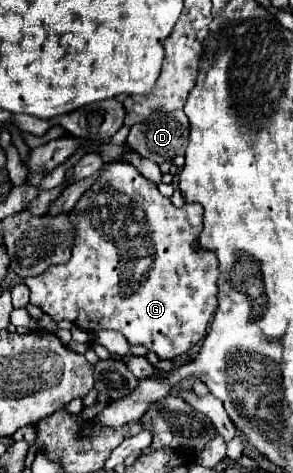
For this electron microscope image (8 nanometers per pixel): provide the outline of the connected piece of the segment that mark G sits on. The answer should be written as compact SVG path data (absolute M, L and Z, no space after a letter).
M114 161L70 211L70 221L76 225L72 259L66 265L52 265L38 277L24 279L32 305L40 307L56 323L66 319L88 333L100 329L118 331L130 345L144 345L160 359L176 359L204 339L208 321L216 311L218 259L214 253L200 253L194 247L202 231L202 205L186 203L174 207L132 165Z

